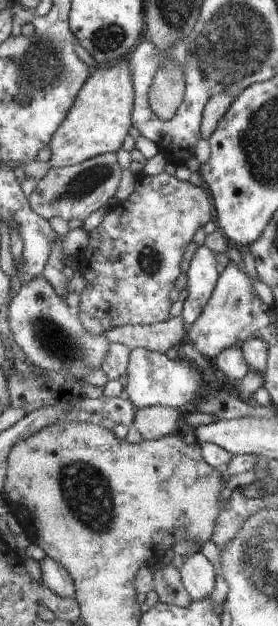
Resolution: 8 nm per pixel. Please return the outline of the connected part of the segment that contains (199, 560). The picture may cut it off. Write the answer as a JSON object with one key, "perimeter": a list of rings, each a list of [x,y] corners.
{"perimeter":[[[200,551],[185,558],[179,574],[192,601],[206,600],[215,590],[216,570]]]}

